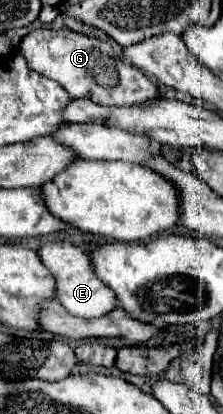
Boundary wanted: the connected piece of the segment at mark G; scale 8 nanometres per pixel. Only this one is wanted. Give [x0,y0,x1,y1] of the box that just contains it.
[20,29,158,107]

